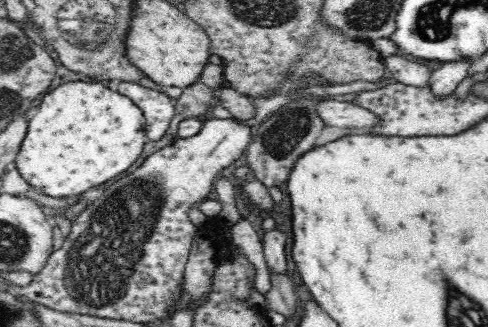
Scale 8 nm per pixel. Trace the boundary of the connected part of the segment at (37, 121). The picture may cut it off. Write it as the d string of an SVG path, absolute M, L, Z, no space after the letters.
M77 80L77 82L67 82L61 84L47 94L43 94L39 104L37 114L29 120L27 126L27 136L21 144L21 150L17 154L17 170L19 174L33 186L43 192L43 196L53 196L53 198L67 198L67 196L77 196L87 192L93 186L99 186L113 176L125 172L131 164L135 164L143 150L145 144L151 140L147 138L147 122L143 110L129 98L119 92L109 90L97 80Z

